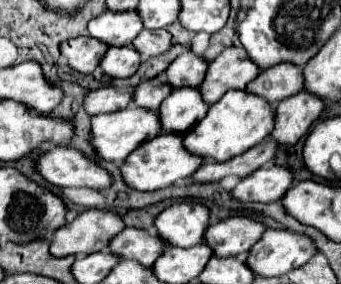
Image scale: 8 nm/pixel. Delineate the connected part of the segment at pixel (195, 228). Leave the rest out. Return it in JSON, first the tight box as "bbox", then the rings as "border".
{"bbox":[154,202,210,248],"border":[[[178,202],[168,206],[154,222],[158,234],[170,244],[190,248],[204,242],[210,210],[204,204]]]}

